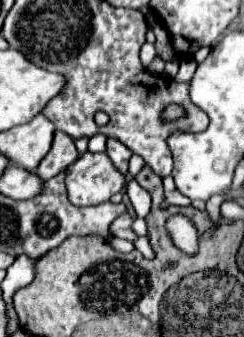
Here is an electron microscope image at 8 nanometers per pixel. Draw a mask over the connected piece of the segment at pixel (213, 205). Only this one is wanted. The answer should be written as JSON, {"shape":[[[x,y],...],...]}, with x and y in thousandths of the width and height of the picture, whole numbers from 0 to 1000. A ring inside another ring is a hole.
{"shape":[[[873,582],[865,593],[848,593],[848,635],[857,635],[857,653],[865,665],[898,665],[906,659],[906,629],[898,629],[898,611],[922,588],[914,582]]]}

